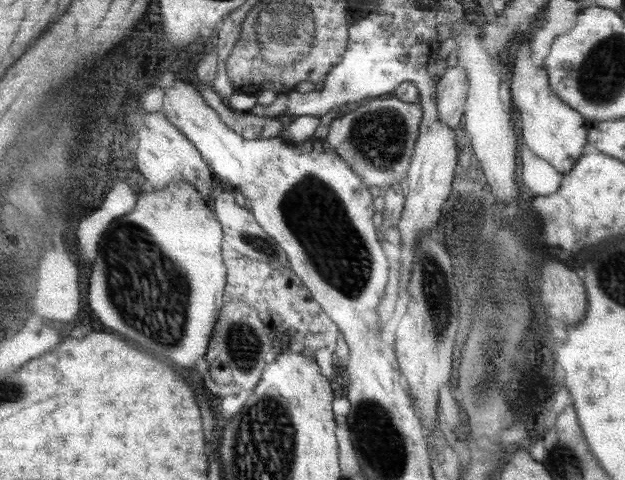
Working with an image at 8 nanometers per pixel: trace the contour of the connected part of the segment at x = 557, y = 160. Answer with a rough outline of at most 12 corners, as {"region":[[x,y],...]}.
{"region":[[518,45],[510,95],[536,157],[568,173],[588,143],[588,121],[552,93]]}

